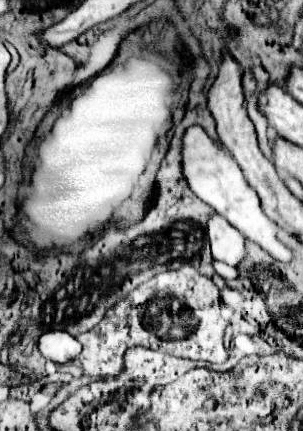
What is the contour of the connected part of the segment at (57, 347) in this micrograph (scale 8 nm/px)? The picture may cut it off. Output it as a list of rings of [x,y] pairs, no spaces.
[[[52,330],[42,334],[38,340],[38,348],[44,358],[56,364],[72,362],[82,352],[82,344],[64,330]]]

